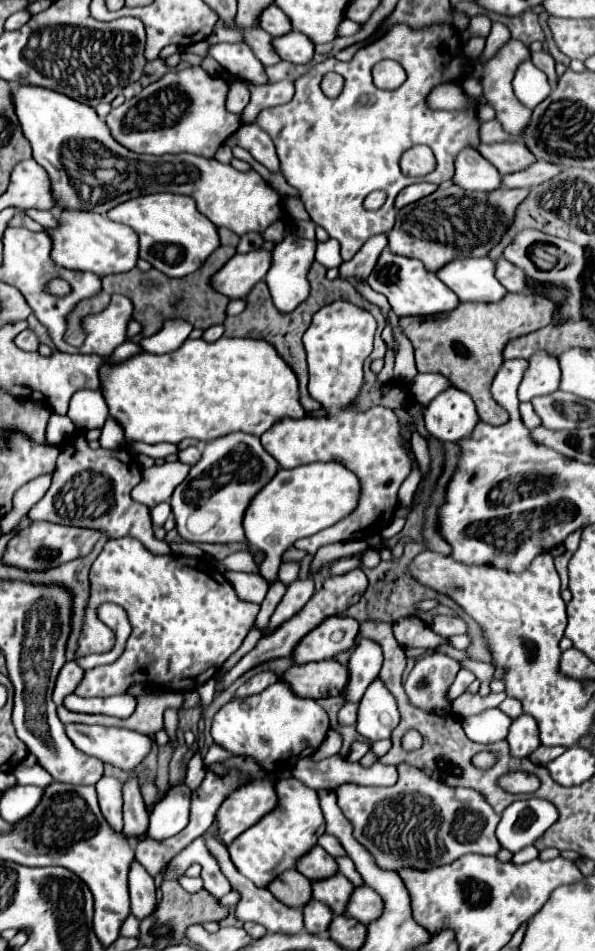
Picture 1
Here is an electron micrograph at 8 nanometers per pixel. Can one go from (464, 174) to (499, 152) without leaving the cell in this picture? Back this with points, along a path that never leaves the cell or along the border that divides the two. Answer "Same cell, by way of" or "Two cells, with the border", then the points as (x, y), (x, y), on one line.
Two cells, with the border (477, 148), (479, 153), (489, 163), (492, 163), (492, 166), (495, 166), (502, 176)

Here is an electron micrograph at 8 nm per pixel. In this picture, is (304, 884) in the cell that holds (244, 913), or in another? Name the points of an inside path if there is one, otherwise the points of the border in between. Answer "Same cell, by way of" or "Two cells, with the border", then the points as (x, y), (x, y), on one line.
Two cells, with the border (267, 888), (281, 903), (284, 903), (285, 905), (288, 905), (292, 908), (302, 908)

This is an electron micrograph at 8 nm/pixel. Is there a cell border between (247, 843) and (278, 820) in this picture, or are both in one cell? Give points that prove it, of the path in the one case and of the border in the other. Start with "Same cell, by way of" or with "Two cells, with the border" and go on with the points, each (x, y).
Same cell, by way of (254, 846)

